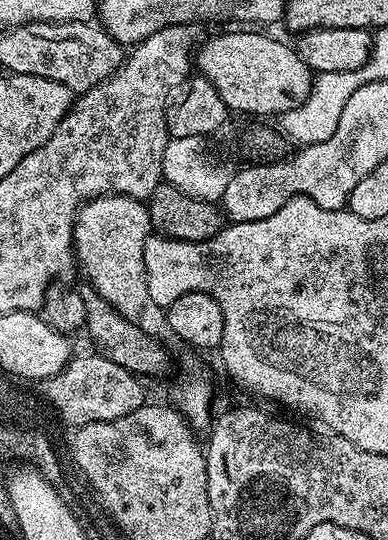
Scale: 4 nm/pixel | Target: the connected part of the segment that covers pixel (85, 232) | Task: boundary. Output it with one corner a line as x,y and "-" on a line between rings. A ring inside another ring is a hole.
103,194
101,198
92,198
82,203
77,218
74,219
74,253
77,265
82,265
90,286
103,298
109,309
115,310
132,324
136,324
148,336
159,340
174,338
172,324
168,324
166,311
152,300
146,283
146,269
144,268
144,248
152,237
150,225
150,211
145,201
130,197
129,194

